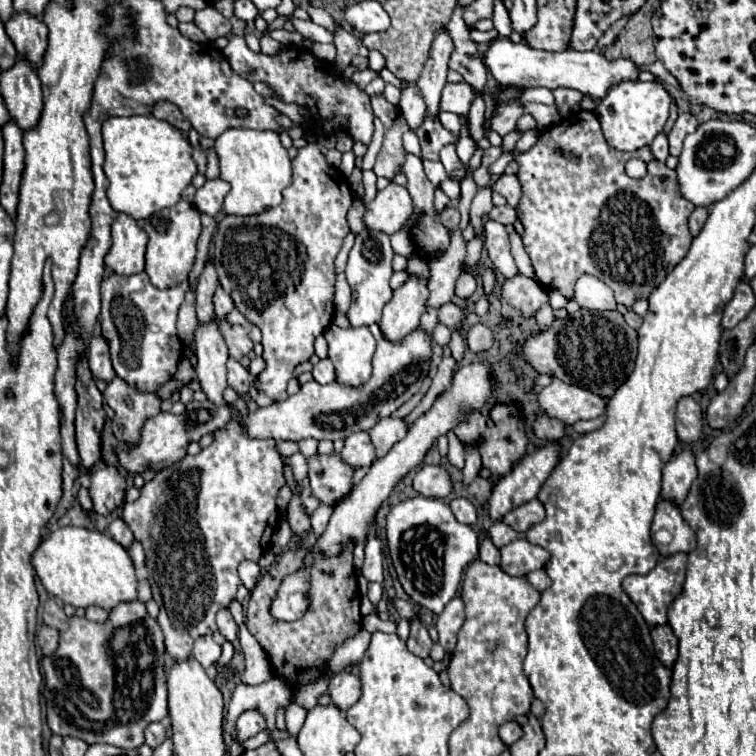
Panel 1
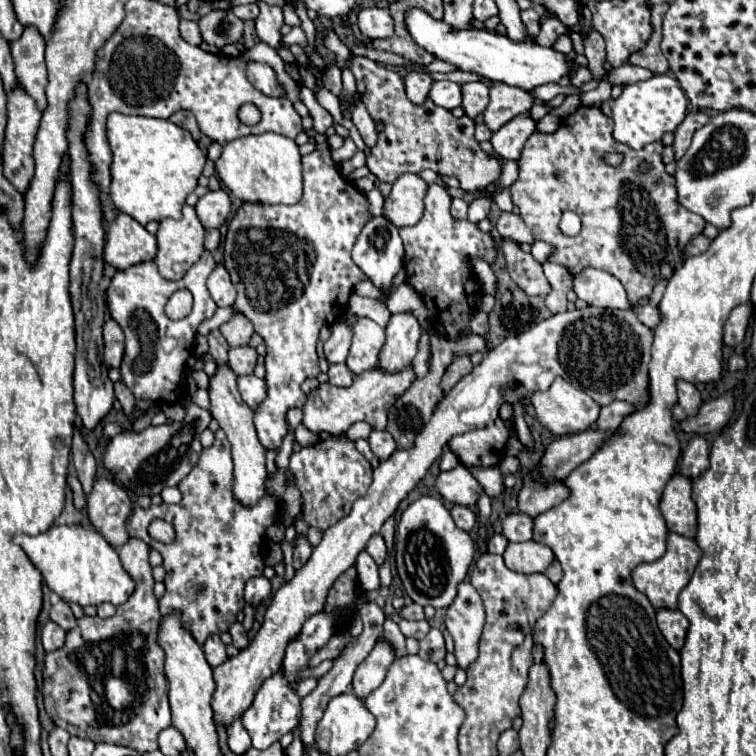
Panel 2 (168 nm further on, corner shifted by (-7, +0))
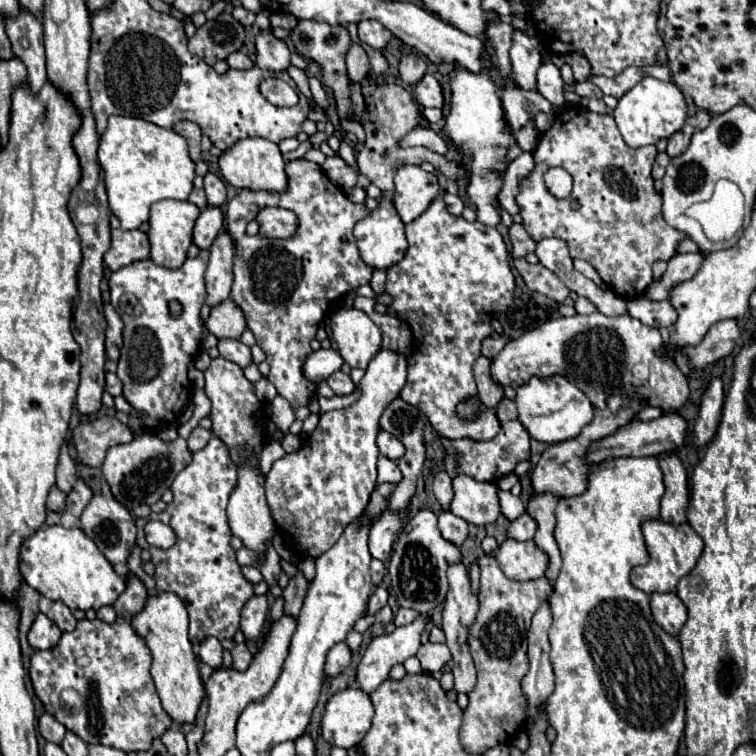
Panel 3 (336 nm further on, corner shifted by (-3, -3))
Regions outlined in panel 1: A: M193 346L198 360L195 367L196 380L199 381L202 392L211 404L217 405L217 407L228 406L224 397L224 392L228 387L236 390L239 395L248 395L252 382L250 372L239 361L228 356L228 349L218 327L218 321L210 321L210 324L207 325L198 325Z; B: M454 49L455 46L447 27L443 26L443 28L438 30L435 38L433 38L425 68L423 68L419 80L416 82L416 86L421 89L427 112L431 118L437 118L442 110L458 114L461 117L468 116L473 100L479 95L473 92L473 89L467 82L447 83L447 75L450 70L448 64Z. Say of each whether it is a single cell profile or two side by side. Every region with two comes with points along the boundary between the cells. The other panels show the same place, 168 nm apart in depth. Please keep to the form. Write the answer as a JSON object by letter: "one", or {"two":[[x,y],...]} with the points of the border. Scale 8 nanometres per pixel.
{"A":{"two":[[229,356],[225,364],[227,370],[226,381],[229,386]]},"B":{"two":[[448,83],[440,91],[440,110]]}}

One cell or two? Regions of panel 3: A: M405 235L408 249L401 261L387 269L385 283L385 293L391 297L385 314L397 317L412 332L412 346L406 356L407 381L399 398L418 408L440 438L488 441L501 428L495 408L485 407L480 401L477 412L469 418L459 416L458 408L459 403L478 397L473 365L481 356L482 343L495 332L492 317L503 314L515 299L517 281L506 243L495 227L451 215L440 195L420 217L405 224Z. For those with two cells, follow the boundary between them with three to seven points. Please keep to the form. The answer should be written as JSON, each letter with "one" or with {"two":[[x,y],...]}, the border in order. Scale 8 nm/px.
{"A":"one"}

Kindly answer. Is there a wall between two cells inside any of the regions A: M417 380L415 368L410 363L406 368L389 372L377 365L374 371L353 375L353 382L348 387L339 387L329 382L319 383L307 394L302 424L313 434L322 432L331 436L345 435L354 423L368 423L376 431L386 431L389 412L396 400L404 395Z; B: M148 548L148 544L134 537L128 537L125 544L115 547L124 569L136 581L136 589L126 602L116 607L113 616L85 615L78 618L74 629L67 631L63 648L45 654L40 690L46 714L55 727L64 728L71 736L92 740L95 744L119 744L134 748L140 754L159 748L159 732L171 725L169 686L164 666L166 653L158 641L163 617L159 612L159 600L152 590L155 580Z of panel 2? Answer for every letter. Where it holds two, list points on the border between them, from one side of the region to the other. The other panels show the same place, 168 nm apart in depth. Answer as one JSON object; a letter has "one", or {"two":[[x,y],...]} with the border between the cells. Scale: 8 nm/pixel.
{"A":"one","B":"one"}

